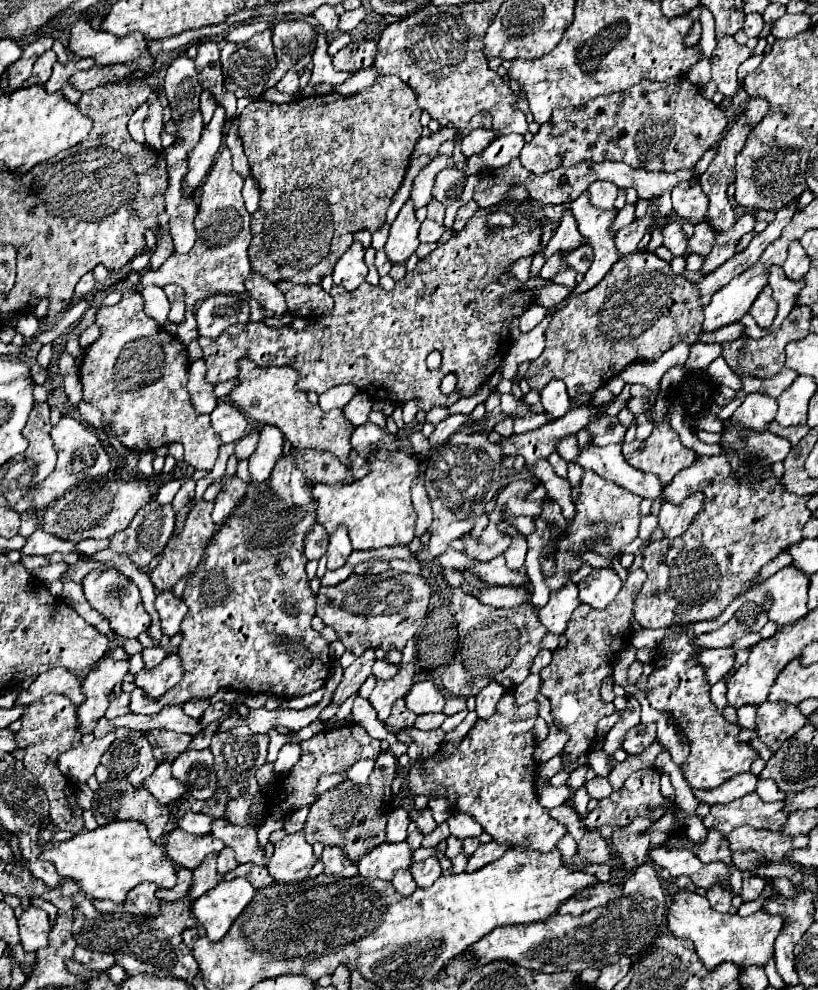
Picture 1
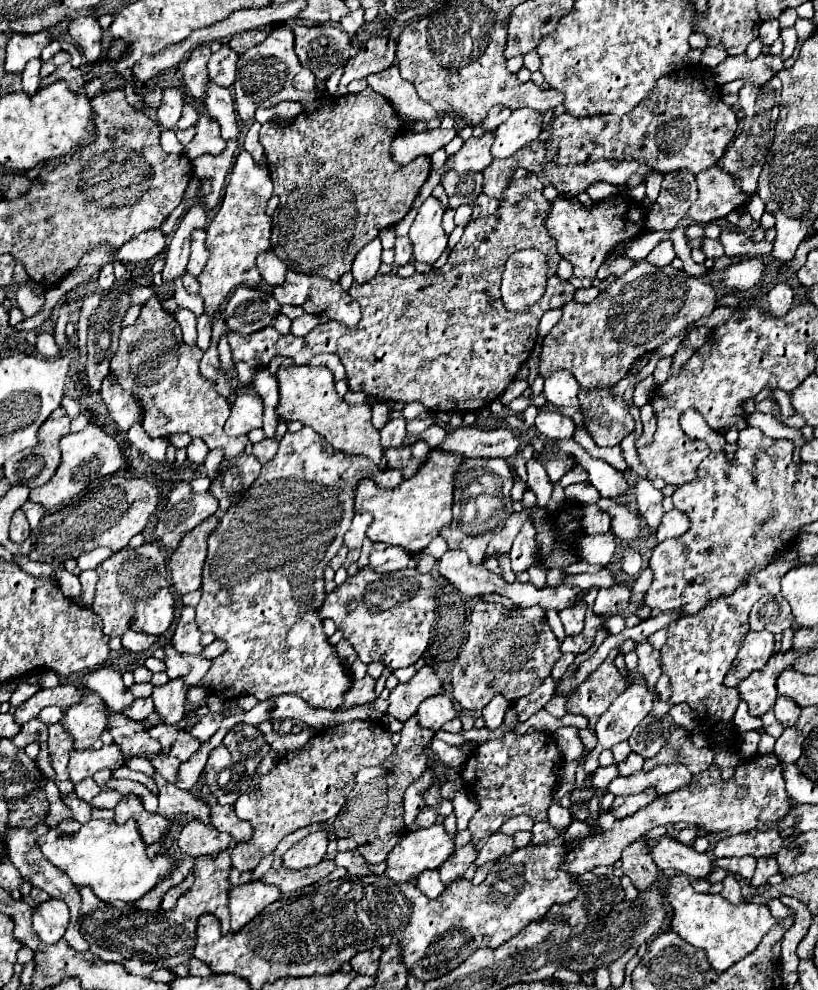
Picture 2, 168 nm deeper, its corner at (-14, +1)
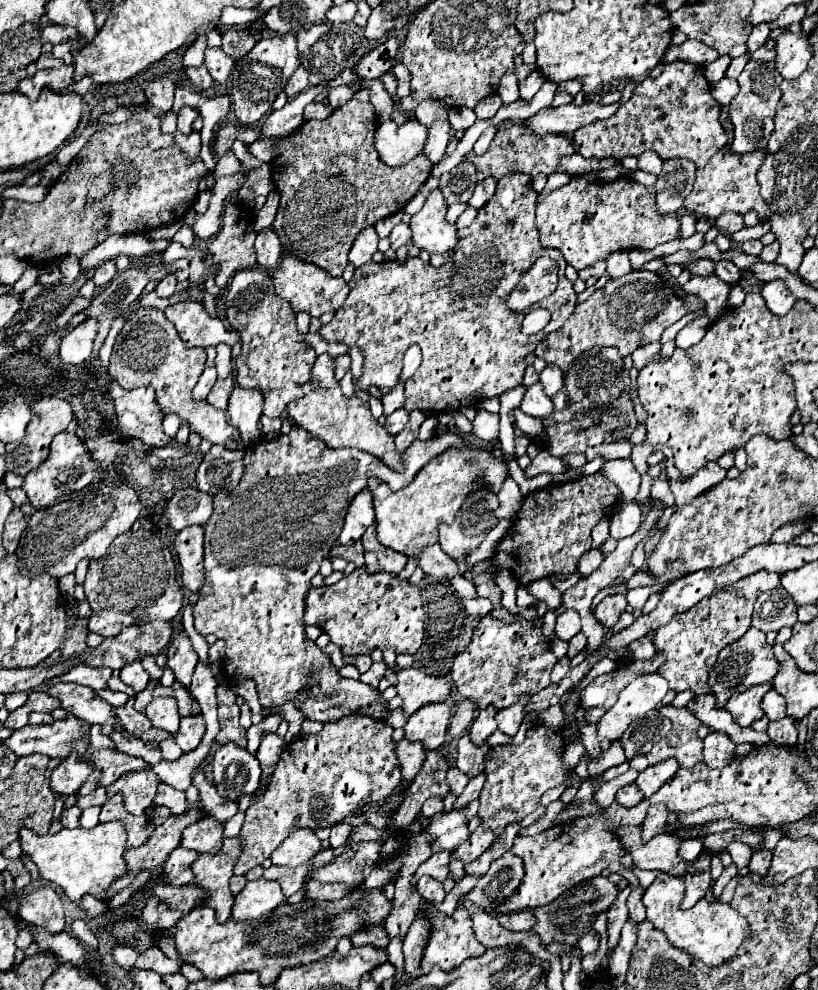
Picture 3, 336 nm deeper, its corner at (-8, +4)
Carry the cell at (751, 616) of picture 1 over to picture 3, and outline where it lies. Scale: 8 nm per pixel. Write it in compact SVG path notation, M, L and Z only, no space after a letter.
M779 586L771 592L765 592L755 602L753 626L771 632L781 630L783 626L793 626L797 622L797 604L789 598L789 594Z

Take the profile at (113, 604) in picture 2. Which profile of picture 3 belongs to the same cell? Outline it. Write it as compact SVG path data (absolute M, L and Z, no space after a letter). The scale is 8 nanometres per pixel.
M145 528L117 536L103 558L91 560L83 590L93 610L87 628L103 638L119 634L123 626L173 620L183 606L183 592L173 554L155 532Z

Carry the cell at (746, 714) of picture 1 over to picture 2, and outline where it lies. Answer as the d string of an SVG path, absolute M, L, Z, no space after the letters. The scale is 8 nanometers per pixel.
M767 711L767 715L763 715L761 719L763 719L763 729L765 729L765 733L769 733L771 737L777 739L777 737L783 733L783 725L775 719L773 711Z

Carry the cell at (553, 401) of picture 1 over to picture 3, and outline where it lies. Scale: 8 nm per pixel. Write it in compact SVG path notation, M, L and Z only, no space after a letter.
M547 364L539 376L541 376L541 384L543 384L547 396L553 396L555 392L559 392L563 388L563 370L559 366Z

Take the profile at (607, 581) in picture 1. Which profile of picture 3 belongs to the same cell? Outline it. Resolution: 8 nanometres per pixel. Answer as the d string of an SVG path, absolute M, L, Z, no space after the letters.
M617 594L617 596L607 596L603 598L597 608L593 610L595 618L605 626L605 628L613 628L619 620L619 616L625 612L625 606L627 606L627 600L623 594Z

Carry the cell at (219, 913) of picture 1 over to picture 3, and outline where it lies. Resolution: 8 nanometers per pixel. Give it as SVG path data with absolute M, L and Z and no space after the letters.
M267 878L247 882L243 892L235 896L233 920L265 918L265 914L273 912L281 902L285 902L285 896L279 882Z

